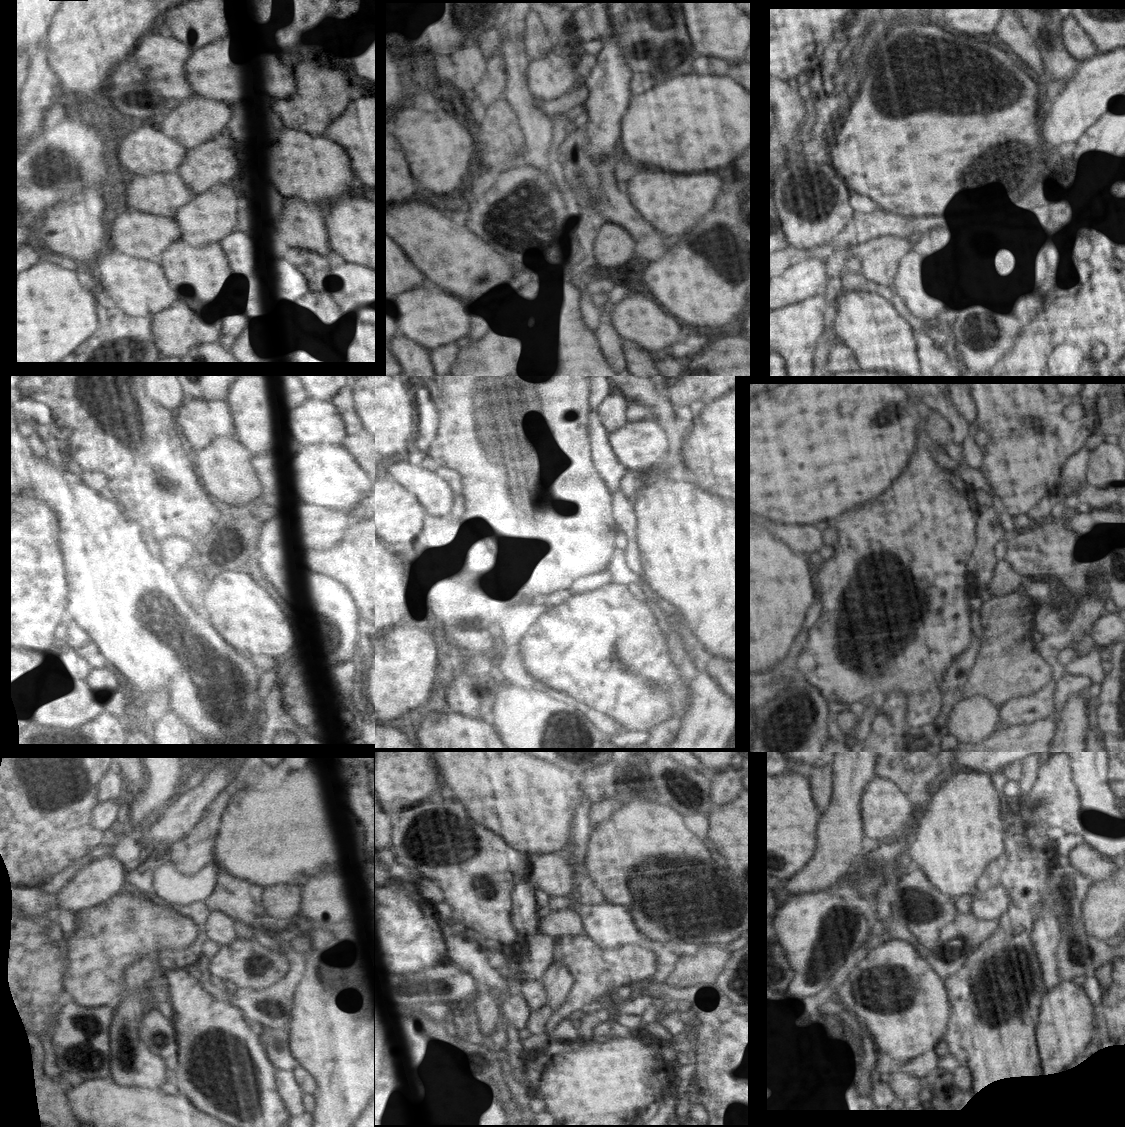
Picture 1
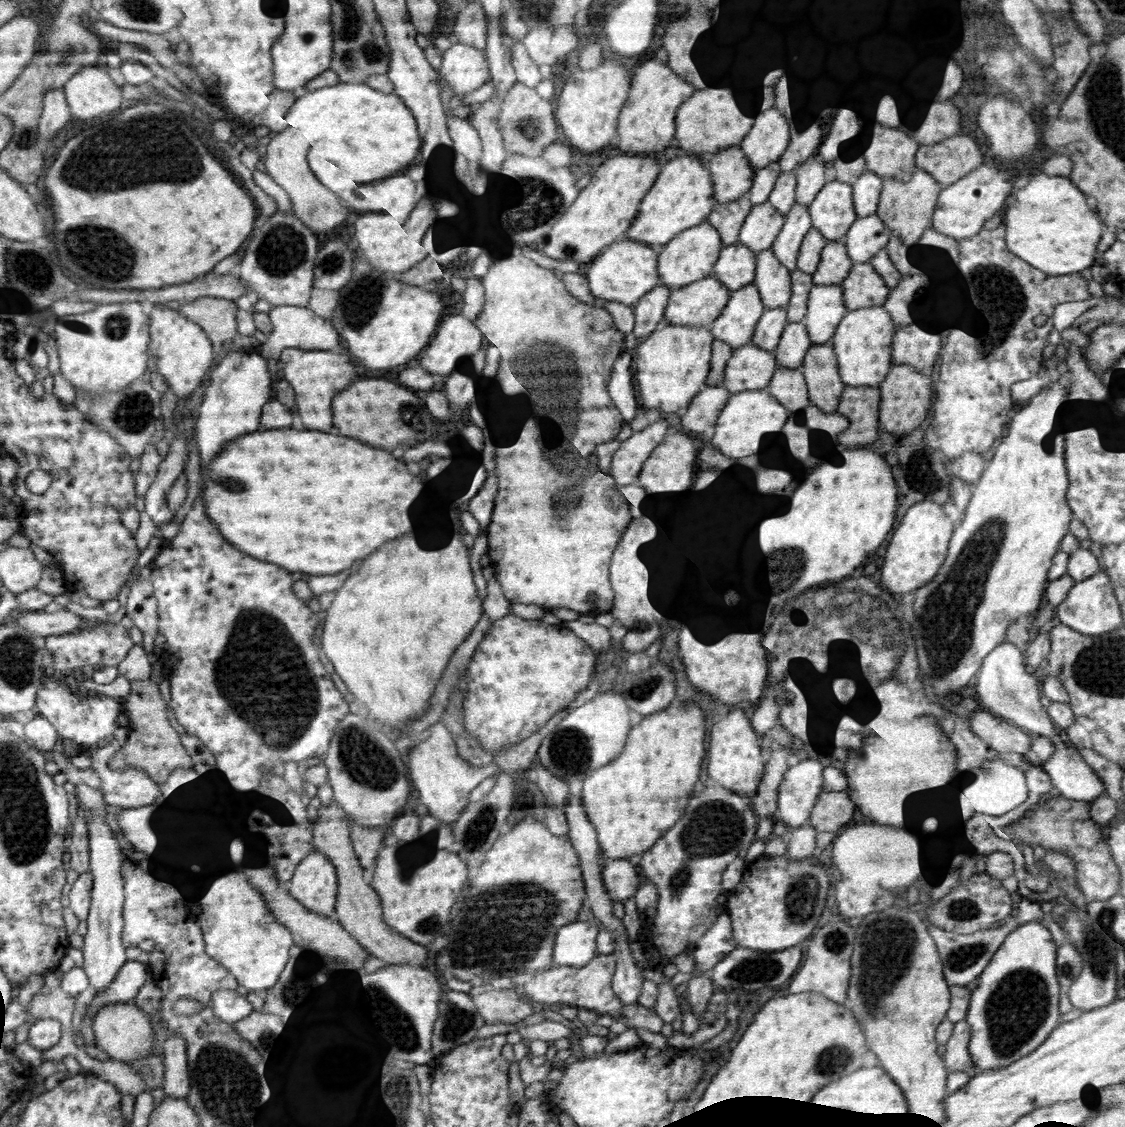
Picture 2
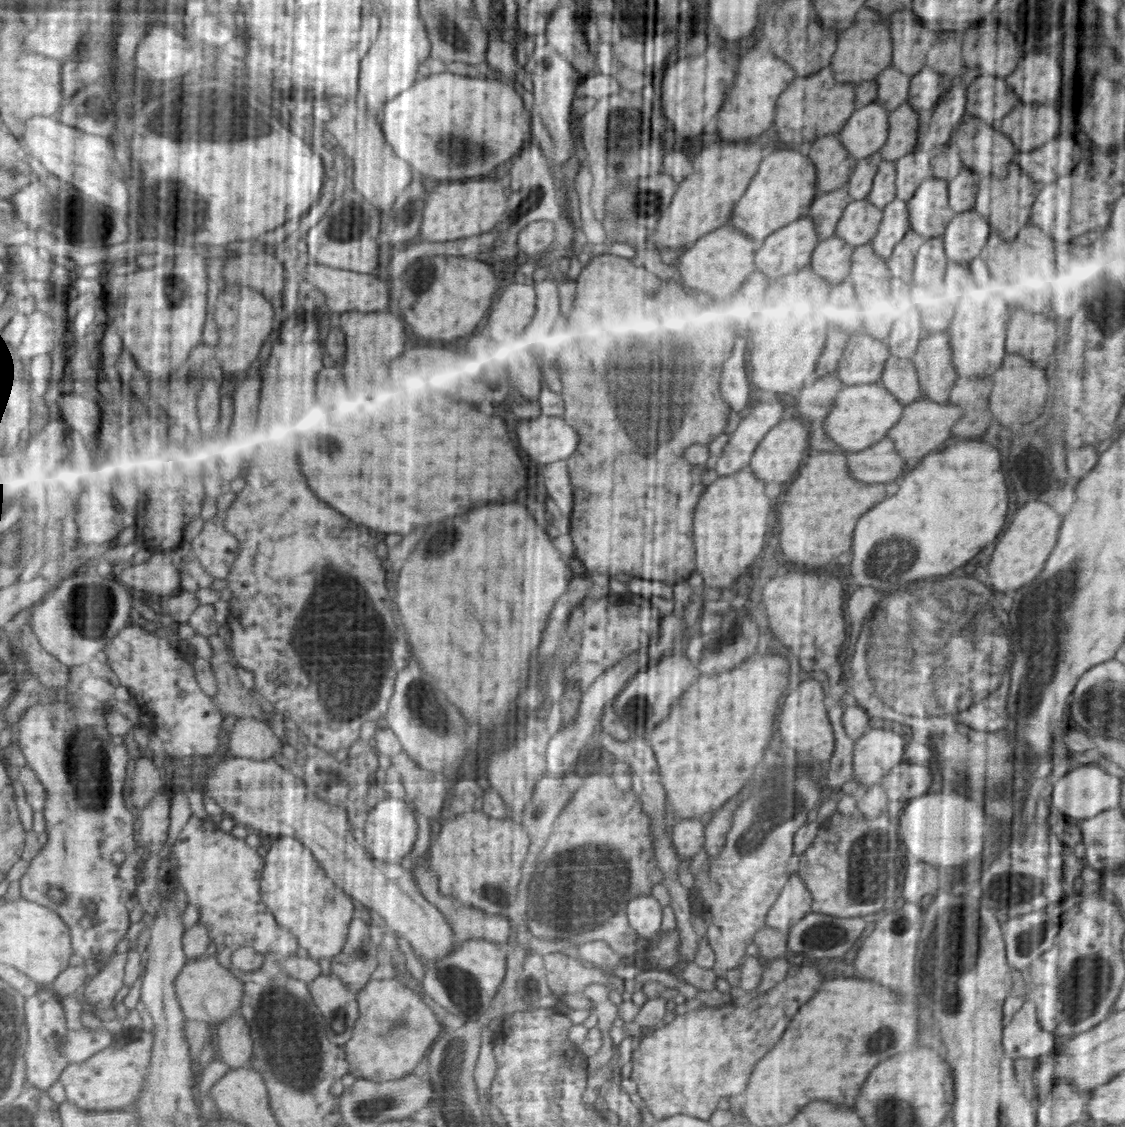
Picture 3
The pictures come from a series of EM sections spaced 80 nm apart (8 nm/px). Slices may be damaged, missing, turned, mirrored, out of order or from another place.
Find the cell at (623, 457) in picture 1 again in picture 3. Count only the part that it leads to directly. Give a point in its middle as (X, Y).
(546, 439)

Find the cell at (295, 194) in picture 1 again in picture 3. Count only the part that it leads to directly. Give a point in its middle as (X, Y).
(811, 108)

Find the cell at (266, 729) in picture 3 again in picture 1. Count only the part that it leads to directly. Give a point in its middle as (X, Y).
(973, 719)

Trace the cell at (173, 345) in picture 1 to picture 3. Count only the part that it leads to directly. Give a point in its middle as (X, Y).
(1032, 257)

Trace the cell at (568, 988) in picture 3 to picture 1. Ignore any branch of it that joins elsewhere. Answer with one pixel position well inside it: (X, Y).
(704, 968)

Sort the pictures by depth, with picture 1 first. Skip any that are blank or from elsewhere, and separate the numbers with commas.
1, 2, 3

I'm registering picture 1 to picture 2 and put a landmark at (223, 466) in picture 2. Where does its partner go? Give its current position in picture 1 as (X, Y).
(884, 400)

